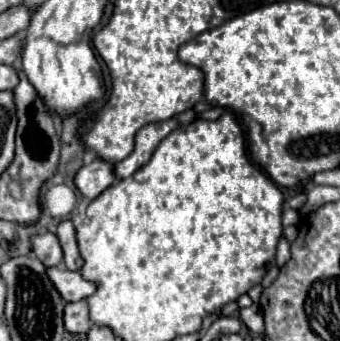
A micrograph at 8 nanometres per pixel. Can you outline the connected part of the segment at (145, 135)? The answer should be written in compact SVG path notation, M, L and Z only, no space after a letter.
M169 119L163 123L149 123L143 129L139 129L137 137L135 137L135 149L131 151L131 155L119 163L113 165L113 173L117 179L125 179L131 177L141 165L145 165L153 151L157 149L157 145L179 125L177 119Z

